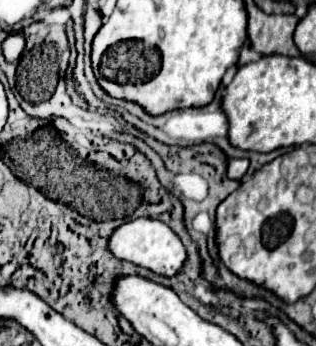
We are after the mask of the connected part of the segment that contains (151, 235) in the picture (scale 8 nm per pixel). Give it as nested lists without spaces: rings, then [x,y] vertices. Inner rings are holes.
[[[137,217],[137,219],[125,221],[117,229],[113,229],[107,241],[107,247],[117,259],[131,261],[139,267],[151,269],[153,273],[165,275],[165,277],[175,275],[185,261],[185,247],[181,239],[161,219],[153,219],[153,217]]]

